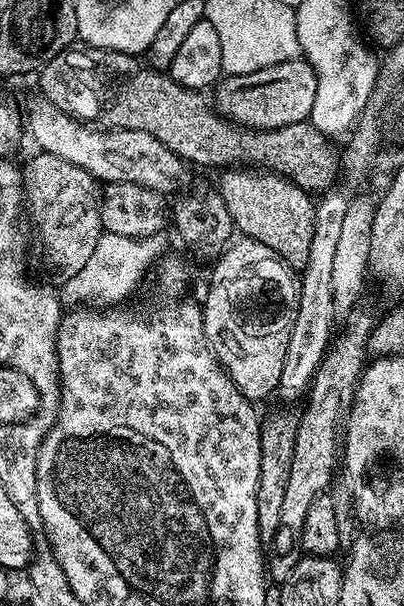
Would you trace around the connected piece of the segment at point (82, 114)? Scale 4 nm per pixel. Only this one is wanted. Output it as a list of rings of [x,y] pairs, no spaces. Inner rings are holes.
[[[79,45],[53,57],[53,61],[41,68],[37,78],[39,87],[43,90],[42,98],[64,111],[66,115],[72,115],[74,119],[81,119],[85,123],[104,129],[135,129],[141,133],[149,133],[149,137],[157,137],[157,141],[164,143],[174,155],[188,164],[196,163],[199,167],[219,167],[218,169],[250,165],[256,169],[276,171],[308,193],[332,190],[336,186],[335,178],[341,175],[340,148],[331,147],[332,140],[320,133],[310,121],[268,131],[241,127],[219,114],[214,102],[204,92],[194,91],[173,81],[170,74],[148,65],[142,58],[134,55],[110,51],[104,47]]]

